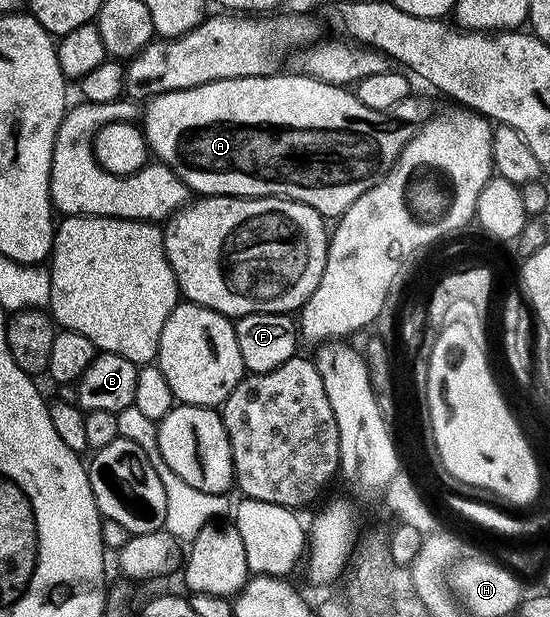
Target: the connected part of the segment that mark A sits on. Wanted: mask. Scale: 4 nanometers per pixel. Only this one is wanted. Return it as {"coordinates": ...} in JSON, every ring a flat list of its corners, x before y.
{"coordinates":[[305,74,298,76,253,76,252,78,236,78,235,80,221,80,208,82,204,86,196,86,188,90,165,92,159,96,152,96,145,101,144,111,140,116,140,127,146,134,146,142,150,151,161,163,167,164,173,172,185,182,191,193,203,196,280,196,283,200,295,200,307,204,317,210,323,218,337,218,360,198,372,185,378,183,389,172,396,158,404,150,404,146,414,137,414,133,430,119,432,109,426,100,421,100,418,94,411,94,396,106,381,112,372,110,360,102,360,98,345,87,328,82,320,82,316,78]]}

